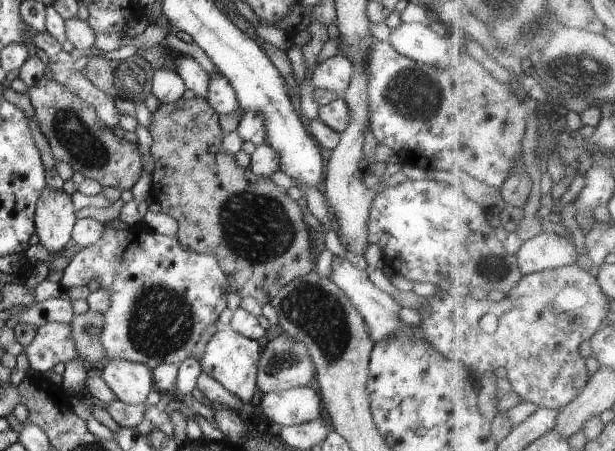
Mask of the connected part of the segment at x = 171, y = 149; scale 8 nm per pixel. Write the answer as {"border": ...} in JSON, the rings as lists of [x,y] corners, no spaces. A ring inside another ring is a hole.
{"border":[[[194,97],[188,100],[181,98],[172,104],[160,104],[159,108],[152,115],[154,119],[151,119],[151,125],[148,127],[153,139],[150,153],[154,159],[154,170],[151,173],[150,199],[159,203],[161,213],[171,215],[177,221],[177,238],[185,249],[192,250],[198,254],[209,254],[218,261],[218,264],[227,276],[228,288],[231,293],[236,293],[241,298],[252,297],[263,306],[266,303],[270,303],[275,295],[279,293],[279,290],[290,281],[303,277],[303,275],[307,275],[307,273],[315,269],[317,264],[316,256],[311,248],[311,235],[309,235],[309,230],[303,222],[301,207],[287,194],[285,188],[276,185],[270,177],[256,176],[249,166],[245,168],[237,165],[233,154],[221,151],[220,145],[225,133],[219,123],[220,115],[207,103],[205,98]]]}

